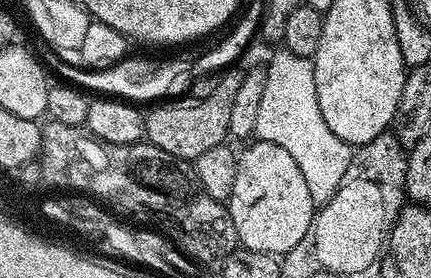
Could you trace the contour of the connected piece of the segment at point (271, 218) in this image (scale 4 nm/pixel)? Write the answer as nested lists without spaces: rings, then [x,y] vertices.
[[[259,139],[252,143],[237,152],[235,190],[231,190],[227,201],[230,218],[240,247],[284,254],[299,246],[299,238],[303,238],[311,226],[315,211],[311,190],[307,190],[295,158],[291,158],[283,146]]]

